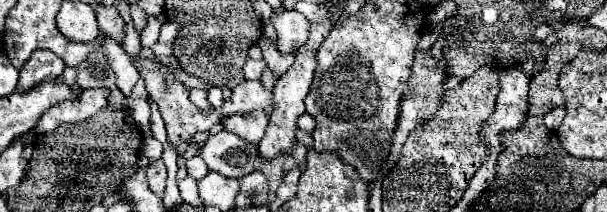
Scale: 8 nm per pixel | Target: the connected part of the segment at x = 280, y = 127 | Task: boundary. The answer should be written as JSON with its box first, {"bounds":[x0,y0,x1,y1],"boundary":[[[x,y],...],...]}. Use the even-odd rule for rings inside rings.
{"bounds":[258,23,330,161],"boundary":[[[324,23],[324,25],[310,25],[310,37],[308,41],[298,49],[298,55],[296,55],[296,61],[294,65],[276,81],[272,93],[274,93],[274,105],[272,105],[272,115],[270,115],[270,125],[266,129],[266,135],[264,139],[260,141],[258,145],[258,155],[262,161],[268,161],[268,159],[274,159],[276,155],[282,155],[284,151],[290,151],[296,143],[296,121],[300,115],[306,113],[306,107],[304,107],[304,99],[308,95],[308,89],[312,87],[312,79],[314,79],[314,73],[316,73],[316,51],[320,47],[320,43],[328,37],[330,33],[330,23]]]}

